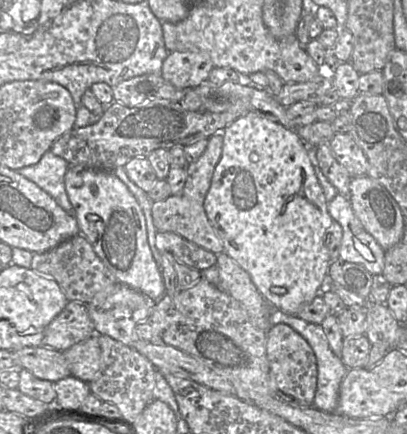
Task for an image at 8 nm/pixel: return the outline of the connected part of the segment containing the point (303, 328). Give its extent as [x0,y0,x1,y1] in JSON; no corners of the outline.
[270,308,348,413]

